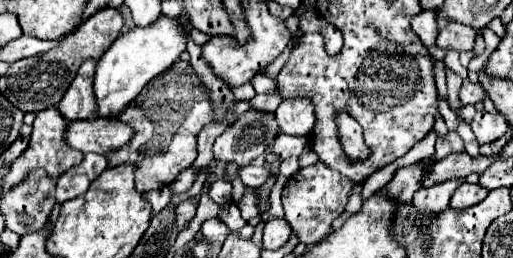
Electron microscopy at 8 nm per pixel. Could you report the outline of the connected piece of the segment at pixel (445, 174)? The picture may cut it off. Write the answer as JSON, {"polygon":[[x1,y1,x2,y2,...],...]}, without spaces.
{"polygon":[[451,153,433,165,429,179,425,179,425,187,433,187,451,179,465,179,473,171,483,173,493,161,495,159,485,159,485,157,479,157,477,161,473,161,469,159,467,153]]}

